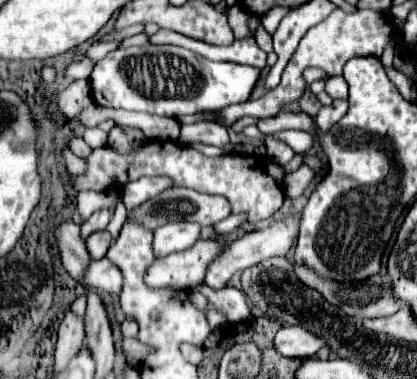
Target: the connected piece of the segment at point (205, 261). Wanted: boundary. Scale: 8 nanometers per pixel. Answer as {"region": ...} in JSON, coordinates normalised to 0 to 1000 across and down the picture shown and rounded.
{"region":[[[518,631],[475,636],[465,657],[436,668],[408,668],[379,683],[350,720],[345,741],[360,757],[417,752],[432,763],[460,763],[465,752],[489,747],[499,699],[523,683],[537,662],[537,641]]]}

